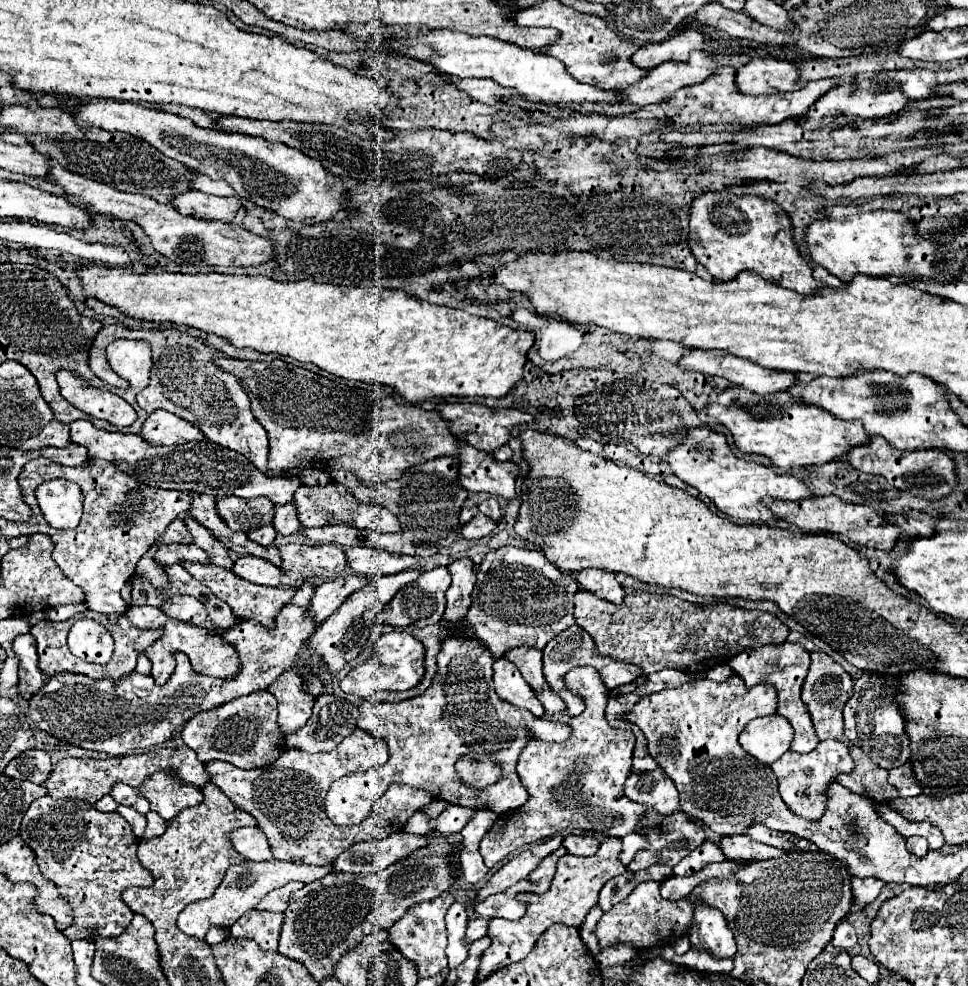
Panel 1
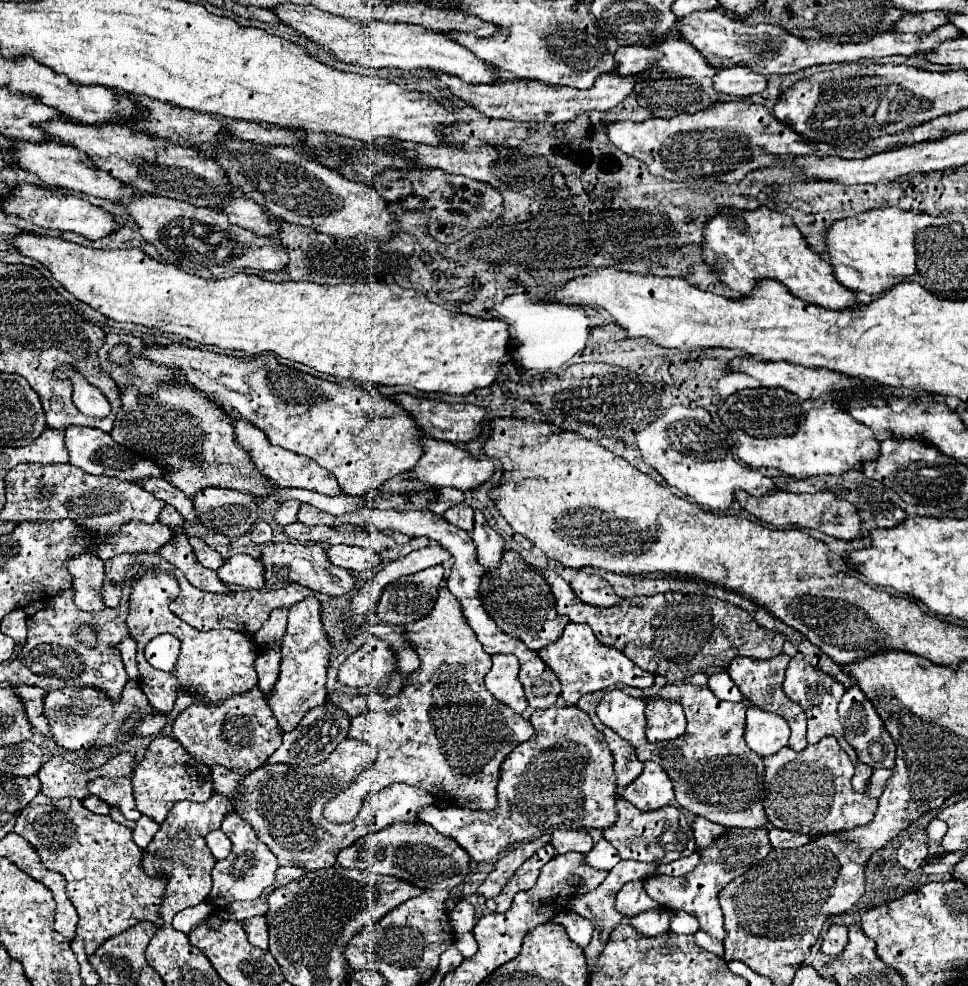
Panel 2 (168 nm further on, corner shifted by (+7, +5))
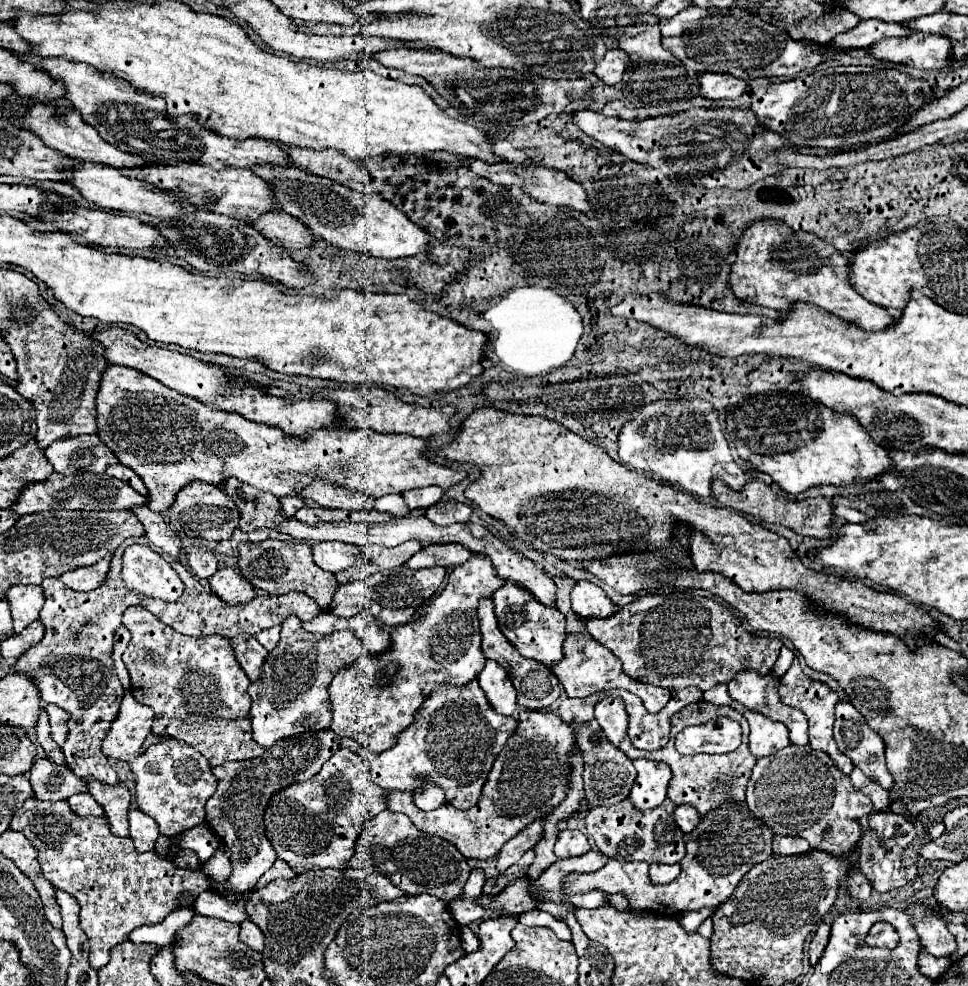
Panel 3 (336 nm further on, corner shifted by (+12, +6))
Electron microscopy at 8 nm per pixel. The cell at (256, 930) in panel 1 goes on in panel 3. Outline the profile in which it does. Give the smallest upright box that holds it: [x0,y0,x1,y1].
[241,920,263,952]

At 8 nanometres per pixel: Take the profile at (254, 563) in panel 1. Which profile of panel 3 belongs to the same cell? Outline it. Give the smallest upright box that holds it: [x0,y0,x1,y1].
[211,568,255,604]

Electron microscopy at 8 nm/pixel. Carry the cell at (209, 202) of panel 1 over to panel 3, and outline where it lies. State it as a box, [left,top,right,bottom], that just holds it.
[253,210,315,250]

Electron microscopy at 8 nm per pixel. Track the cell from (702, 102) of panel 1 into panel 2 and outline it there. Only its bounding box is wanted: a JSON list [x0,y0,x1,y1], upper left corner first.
[634,37,718,117]

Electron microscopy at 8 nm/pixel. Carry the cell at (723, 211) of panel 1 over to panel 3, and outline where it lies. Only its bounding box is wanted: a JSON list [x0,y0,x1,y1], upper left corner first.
[729,220,893,332]

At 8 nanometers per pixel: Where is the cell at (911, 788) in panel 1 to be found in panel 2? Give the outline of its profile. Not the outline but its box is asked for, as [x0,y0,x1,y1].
[866,769,892,797]

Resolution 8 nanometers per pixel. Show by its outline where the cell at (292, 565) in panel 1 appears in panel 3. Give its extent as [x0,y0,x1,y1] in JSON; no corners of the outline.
[239,538,339,608]

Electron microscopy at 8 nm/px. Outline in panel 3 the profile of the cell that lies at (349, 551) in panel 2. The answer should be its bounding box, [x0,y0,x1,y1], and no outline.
[311,542,359,574]

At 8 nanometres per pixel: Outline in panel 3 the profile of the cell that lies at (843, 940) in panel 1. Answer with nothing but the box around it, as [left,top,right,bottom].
[809,924,831,966]

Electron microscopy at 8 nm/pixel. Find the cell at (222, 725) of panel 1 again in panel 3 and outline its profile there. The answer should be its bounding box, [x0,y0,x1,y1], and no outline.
[167,718,265,766]

